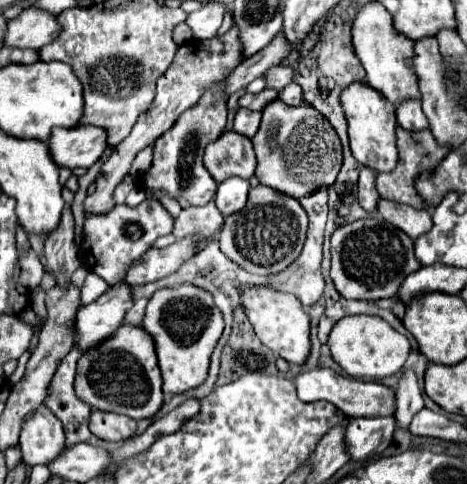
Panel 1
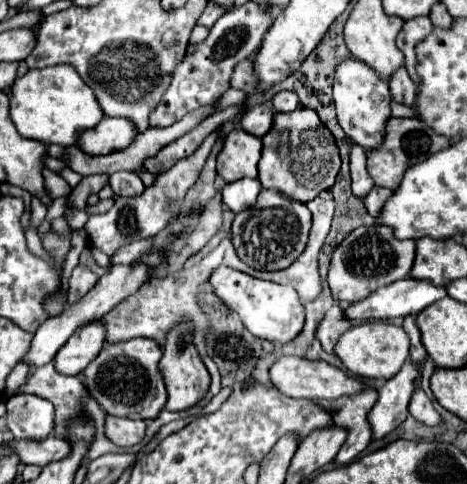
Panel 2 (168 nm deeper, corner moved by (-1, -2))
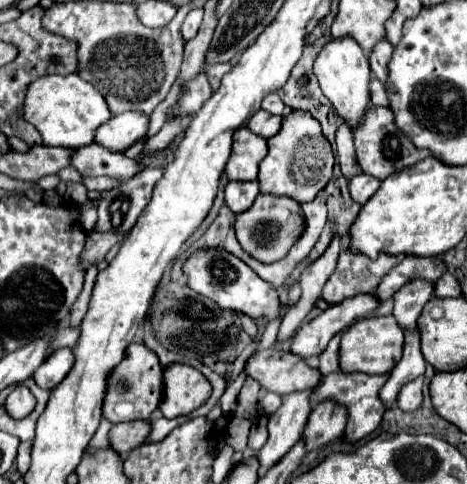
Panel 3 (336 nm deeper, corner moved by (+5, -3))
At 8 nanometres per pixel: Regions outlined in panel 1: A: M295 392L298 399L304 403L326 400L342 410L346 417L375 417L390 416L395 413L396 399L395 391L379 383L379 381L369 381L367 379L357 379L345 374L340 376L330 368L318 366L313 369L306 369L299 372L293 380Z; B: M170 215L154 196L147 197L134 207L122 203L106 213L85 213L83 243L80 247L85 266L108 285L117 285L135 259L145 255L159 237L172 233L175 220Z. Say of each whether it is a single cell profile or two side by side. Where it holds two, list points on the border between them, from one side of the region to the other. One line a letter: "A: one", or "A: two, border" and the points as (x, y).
A: one
B: one

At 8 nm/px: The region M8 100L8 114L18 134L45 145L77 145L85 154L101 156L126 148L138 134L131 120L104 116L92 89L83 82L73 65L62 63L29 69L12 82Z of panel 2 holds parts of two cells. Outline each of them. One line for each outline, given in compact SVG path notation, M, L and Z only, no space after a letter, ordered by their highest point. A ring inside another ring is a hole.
M64 63L29 69L12 82L8 100L8 114L18 134L45 145L73 146L78 132L94 128L104 117L90 86L83 82L73 65Z
M104 116L94 128L78 132L75 145L85 154L101 156L126 148L137 134L131 120Z

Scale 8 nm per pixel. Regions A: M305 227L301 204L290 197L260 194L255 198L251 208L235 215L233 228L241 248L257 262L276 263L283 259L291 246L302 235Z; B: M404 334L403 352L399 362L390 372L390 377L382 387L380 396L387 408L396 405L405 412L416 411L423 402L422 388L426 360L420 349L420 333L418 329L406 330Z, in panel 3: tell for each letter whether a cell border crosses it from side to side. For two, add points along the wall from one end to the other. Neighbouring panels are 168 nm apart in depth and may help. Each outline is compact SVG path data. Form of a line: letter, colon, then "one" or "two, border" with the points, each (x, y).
A: one
B: two, border (423, 375), (421, 374), (409, 380), (398, 391), (395, 404)

